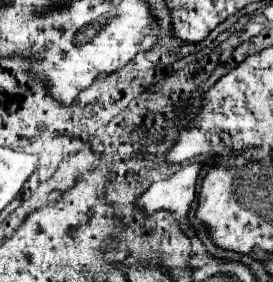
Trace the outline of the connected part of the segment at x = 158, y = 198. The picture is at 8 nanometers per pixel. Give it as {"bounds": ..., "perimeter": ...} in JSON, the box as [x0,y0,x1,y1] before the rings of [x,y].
{"bounds":[136,163,202,231],"perimeter":[[[190,163],[178,169],[174,175],[152,183],[146,193],[136,201],[148,215],[158,209],[168,209],[176,215],[176,221],[184,231],[192,231],[192,223],[188,221],[188,211],[194,201],[194,185],[198,181],[198,173],[202,163]]]}

